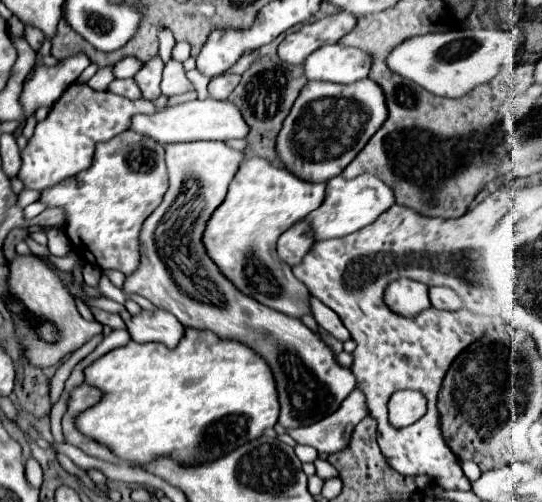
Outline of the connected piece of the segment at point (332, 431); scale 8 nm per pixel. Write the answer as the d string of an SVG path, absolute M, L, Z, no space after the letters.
M355 388L347 400L339 406L339 410L325 420L319 420L317 424L303 426L289 430L291 438L297 444L313 446L319 454L335 454L343 448L347 448L349 438L355 430L355 426L369 414L367 398L363 390Z

